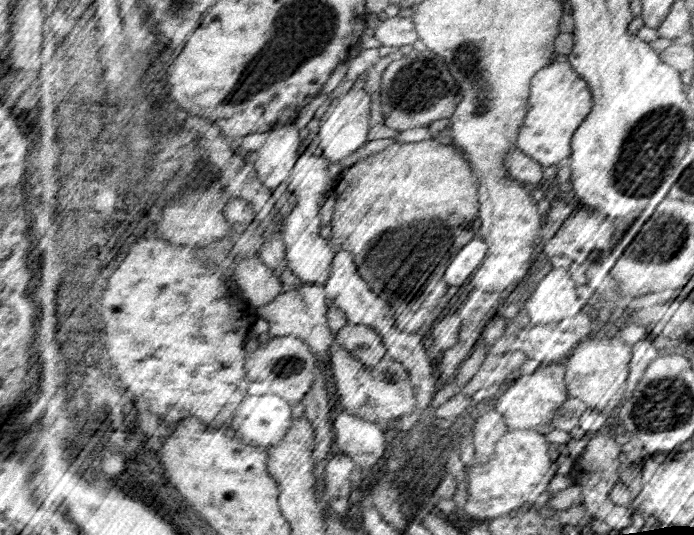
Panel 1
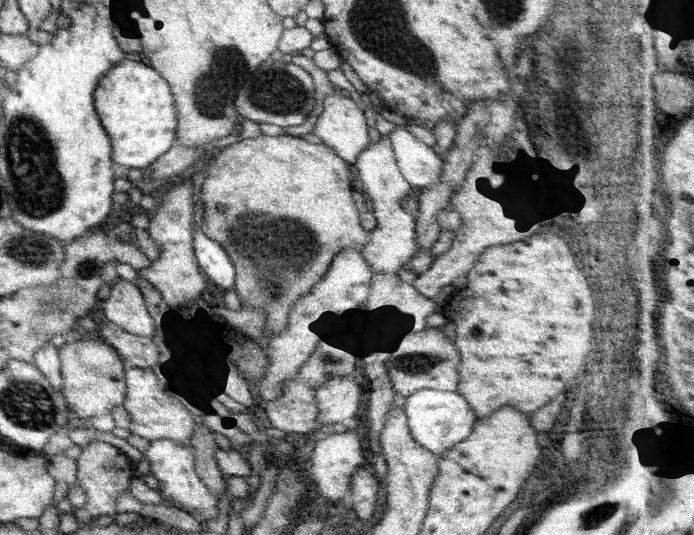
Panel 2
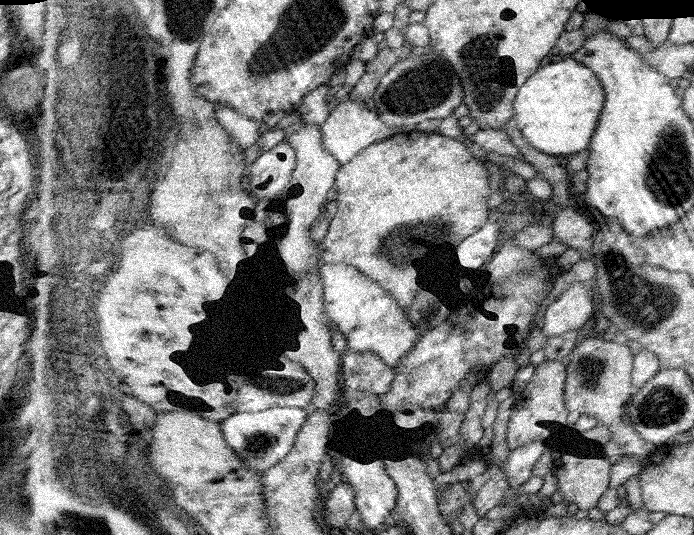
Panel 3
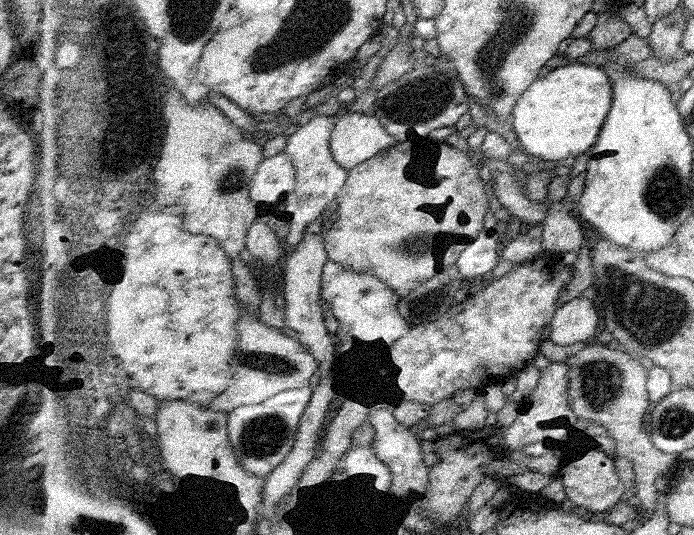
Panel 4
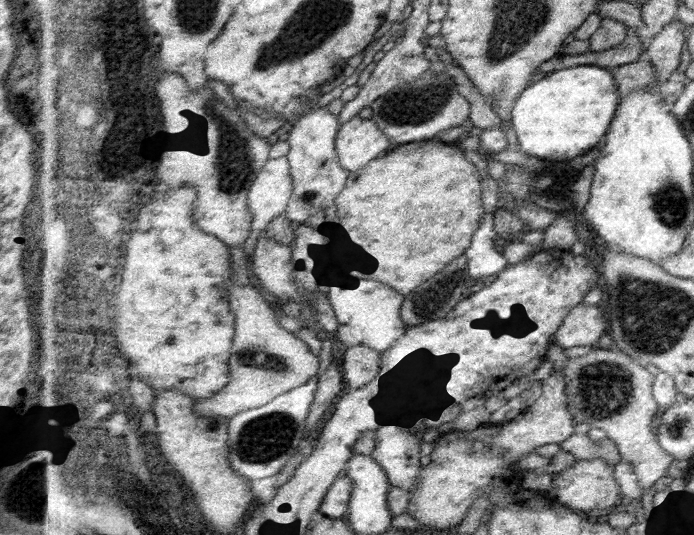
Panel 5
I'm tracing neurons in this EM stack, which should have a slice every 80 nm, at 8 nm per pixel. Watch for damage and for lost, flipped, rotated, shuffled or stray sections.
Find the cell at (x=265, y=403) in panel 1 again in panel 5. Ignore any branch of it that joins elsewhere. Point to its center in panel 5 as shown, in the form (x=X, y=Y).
(x=262, y=440)

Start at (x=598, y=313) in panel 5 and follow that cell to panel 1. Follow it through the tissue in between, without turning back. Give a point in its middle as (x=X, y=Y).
(x=555, y=299)

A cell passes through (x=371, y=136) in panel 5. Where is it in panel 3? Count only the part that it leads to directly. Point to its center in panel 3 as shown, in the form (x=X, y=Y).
(x=351, y=129)

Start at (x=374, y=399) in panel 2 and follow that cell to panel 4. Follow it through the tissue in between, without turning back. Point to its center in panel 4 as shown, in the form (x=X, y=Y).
(x=304, y=267)

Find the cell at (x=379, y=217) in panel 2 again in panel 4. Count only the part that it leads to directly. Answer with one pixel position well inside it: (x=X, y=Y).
(x=320, y=177)

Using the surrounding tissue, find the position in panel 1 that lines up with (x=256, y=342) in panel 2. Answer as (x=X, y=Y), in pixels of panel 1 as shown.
(x=430, y=328)

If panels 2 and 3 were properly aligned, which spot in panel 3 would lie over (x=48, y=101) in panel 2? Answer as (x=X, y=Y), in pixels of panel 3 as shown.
(x=643, y=99)

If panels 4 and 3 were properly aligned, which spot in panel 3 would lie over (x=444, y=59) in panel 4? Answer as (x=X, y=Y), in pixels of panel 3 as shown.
(x=442, y=54)

